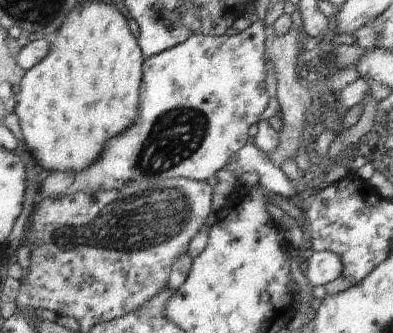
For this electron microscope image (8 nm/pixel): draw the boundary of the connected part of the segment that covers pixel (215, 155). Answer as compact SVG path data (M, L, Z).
M262 20L251 23L234 36L216 33L191 35L185 42L146 58L142 64L139 87L139 114L133 126L105 144L103 154L95 164L83 172L51 172L38 190L39 197L51 198L77 192L93 194L99 190L121 190L125 184L145 184L185 177L206 181L217 174L249 140L249 128L258 124L261 114L268 107L269 92L266 86L265 30Z

